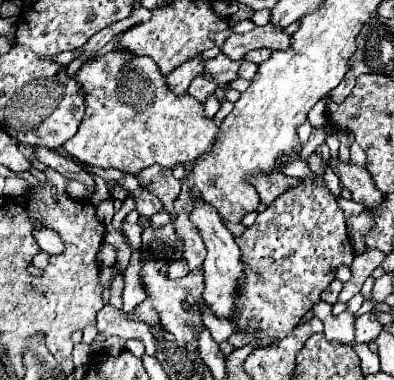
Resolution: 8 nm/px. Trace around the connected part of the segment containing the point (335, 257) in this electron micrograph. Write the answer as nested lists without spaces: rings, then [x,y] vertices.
[[[313,153],[307,157],[307,165],[315,177],[305,177],[299,181],[297,187],[287,189],[281,193],[263,213],[257,215],[255,223],[245,229],[243,235],[235,237],[241,255],[243,255],[243,265],[245,265],[245,281],[243,289],[239,289],[235,297],[235,315],[231,321],[245,333],[255,333],[259,331],[259,337],[255,337],[253,345],[255,347],[269,347],[283,337],[287,337],[301,321],[301,317],[315,305],[319,303],[319,295],[327,285],[335,279],[337,267],[339,265],[351,265],[355,251],[351,245],[351,239],[347,235],[347,225],[343,211],[339,209],[335,197],[327,189],[323,181],[323,173],[327,169],[327,163],[321,159],[321,155]]]

